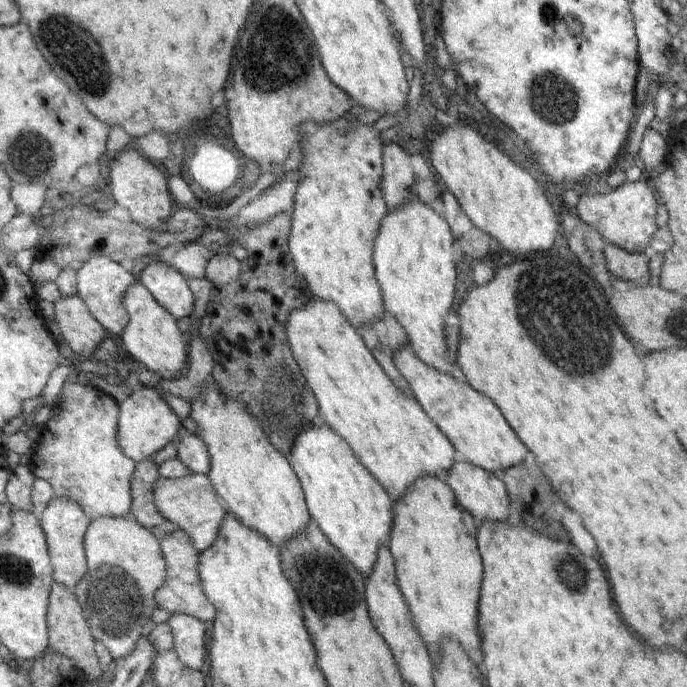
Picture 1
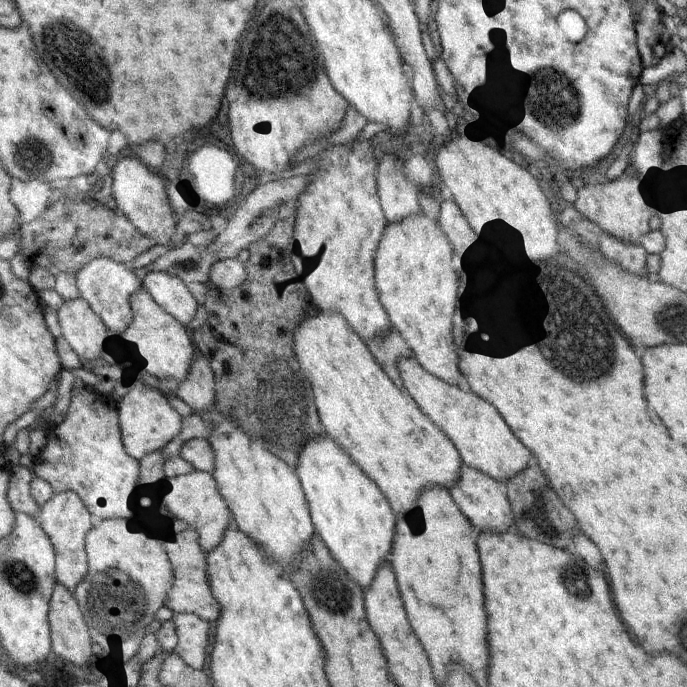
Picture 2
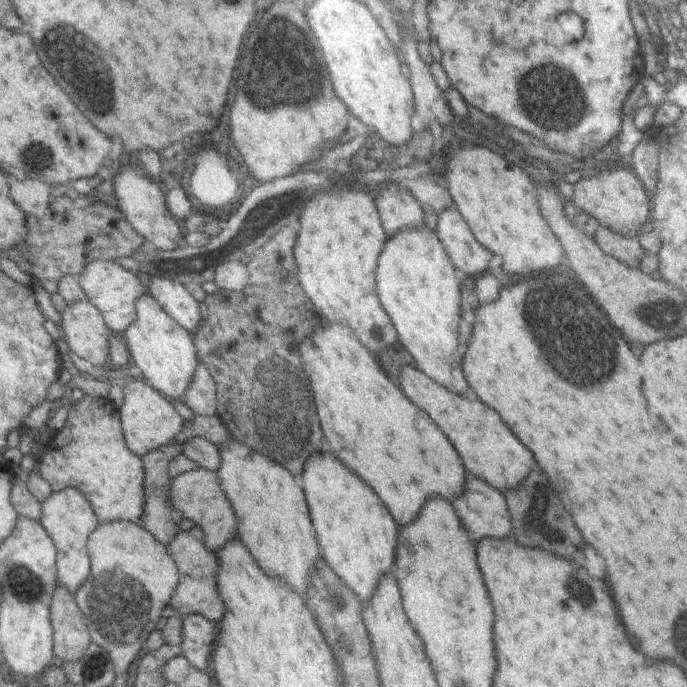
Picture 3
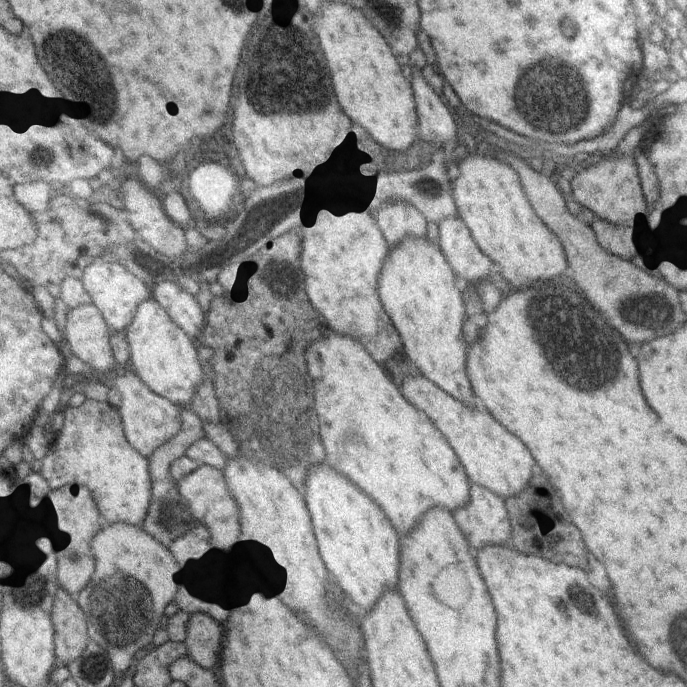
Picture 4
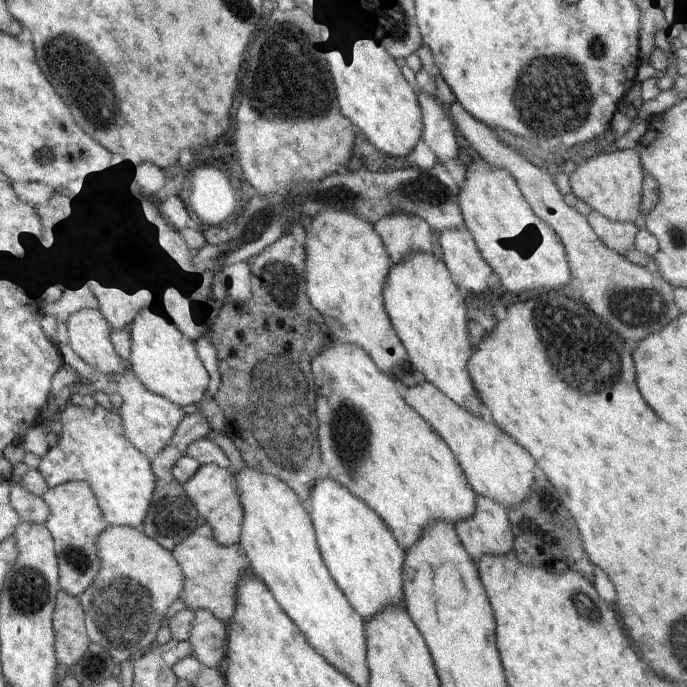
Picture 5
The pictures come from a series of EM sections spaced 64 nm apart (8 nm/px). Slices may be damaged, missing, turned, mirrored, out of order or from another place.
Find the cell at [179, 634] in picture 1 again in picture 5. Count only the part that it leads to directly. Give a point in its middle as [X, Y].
[208, 638]

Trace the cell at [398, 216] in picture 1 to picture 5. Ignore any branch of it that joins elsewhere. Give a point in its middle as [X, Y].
[430, 316]

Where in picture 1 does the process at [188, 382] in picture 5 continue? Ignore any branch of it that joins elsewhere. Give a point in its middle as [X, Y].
[153, 337]

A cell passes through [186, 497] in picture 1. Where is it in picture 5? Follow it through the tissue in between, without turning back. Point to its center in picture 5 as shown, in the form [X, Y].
[213, 489]

